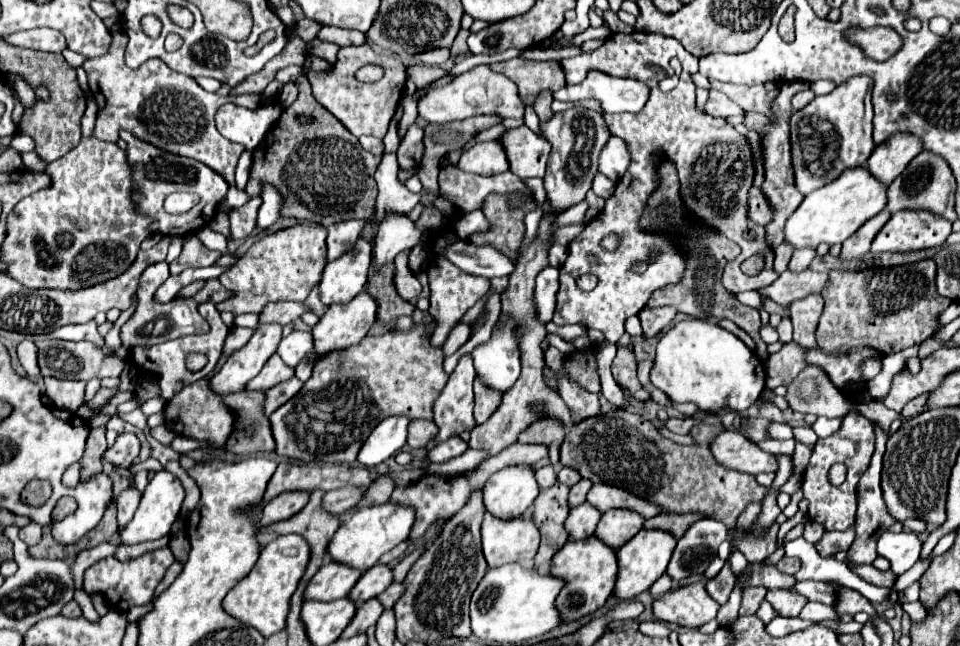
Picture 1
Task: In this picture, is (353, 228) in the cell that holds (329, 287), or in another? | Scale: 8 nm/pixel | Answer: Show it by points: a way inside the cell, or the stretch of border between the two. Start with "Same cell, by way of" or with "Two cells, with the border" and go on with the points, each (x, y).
Two cells, with the border (329, 261), (336, 260), (336, 258), (342, 256), (362, 236)

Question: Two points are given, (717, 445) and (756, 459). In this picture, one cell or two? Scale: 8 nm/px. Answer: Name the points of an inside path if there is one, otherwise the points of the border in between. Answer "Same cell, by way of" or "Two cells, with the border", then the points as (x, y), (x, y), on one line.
Same cell, by way of (731, 455)

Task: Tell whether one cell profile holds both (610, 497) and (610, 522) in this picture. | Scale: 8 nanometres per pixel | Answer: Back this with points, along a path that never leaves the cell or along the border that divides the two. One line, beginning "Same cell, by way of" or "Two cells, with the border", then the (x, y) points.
Two cells, with the border (602, 513), (607, 512), (608, 510), (613, 510), (614, 508), (627, 508), (639, 512), (642, 516), (645, 516), (647, 519)

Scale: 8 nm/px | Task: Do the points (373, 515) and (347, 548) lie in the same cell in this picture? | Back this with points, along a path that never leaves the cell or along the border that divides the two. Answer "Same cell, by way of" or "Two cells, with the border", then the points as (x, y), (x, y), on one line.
Same cell, by way of (363, 533)

